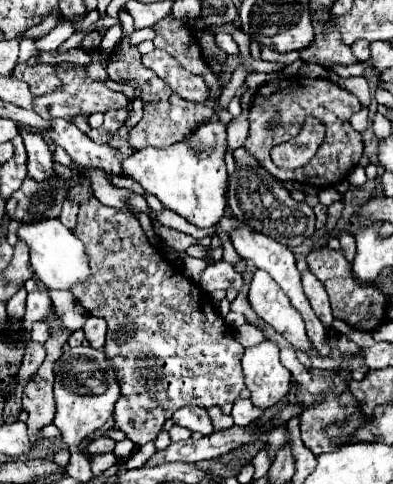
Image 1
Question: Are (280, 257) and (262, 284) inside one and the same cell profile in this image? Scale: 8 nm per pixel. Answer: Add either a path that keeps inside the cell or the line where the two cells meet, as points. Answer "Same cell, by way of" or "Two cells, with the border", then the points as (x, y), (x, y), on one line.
Two cells, with the border (257, 270), (266, 271), (290, 298), (292, 305), (298, 310), (298, 313), (300, 313), (304, 320), (308, 337), (313, 346)

